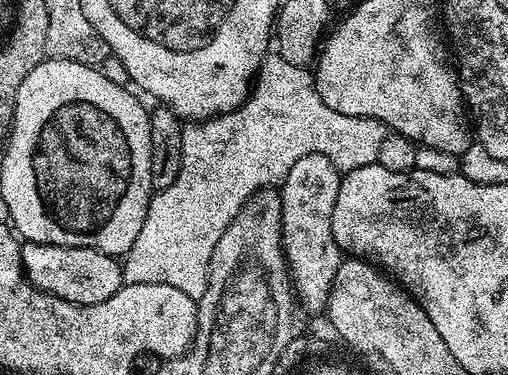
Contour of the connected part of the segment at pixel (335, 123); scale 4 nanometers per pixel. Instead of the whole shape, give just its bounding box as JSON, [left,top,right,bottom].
[122,54,386,301]

